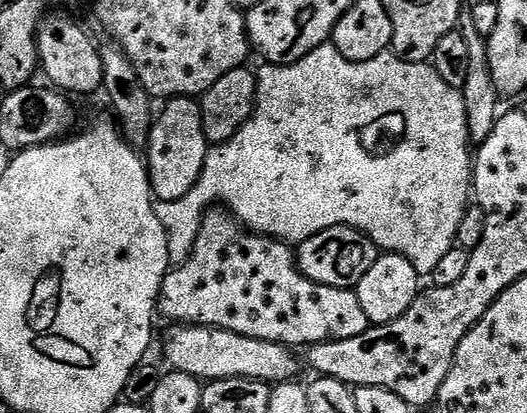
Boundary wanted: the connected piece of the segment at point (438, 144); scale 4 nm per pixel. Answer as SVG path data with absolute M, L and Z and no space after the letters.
M327 44L316 48L308 56L304 56L300 60L290 62L286 66L272 66L269 64L263 65L263 70L257 71L256 77L258 80L258 96L254 100L254 115L251 116L245 124L242 126L240 132L236 132L236 136L232 136L226 142L220 142L211 145L206 152L206 159L204 160L204 168L200 172L200 180L196 180L196 184L192 188L192 192L188 192L188 196L180 196L180 200L168 200L167 202L155 201L154 211L156 216L160 220L160 224L164 224L164 232L168 236L168 256L171 263L174 266L184 264L184 260L188 260L188 256L192 252L192 248L196 244L196 236L200 232L200 224L202 223L202 215L207 210L217 207L221 204L225 209L229 210L247 230L253 230L256 234L261 234L267 238L277 238L278 241L287 244L301 244L306 242L312 236L316 236L316 232L324 232L328 228L336 228L337 226L351 226L359 230L361 234L367 234L376 245L378 245L379 251L389 252L392 254L399 254L404 256L408 261L416 268L416 272L420 276L433 275L436 264L440 264L440 260L445 254L453 248L458 240L458 229L460 228L460 220L464 220L464 212L467 206L472 202L472 183L474 180L474 163L472 161L472 143L470 140L470 133L468 132L468 112L464 112L464 100L462 99L461 90L452 88L452 84L447 84L444 81L444 76L440 76L440 72L436 72L433 65L425 62L406 62L404 59L398 57L393 52L387 52L376 56L372 60L367 62L353 62L348 60L341 54L341 52L332 44Z

